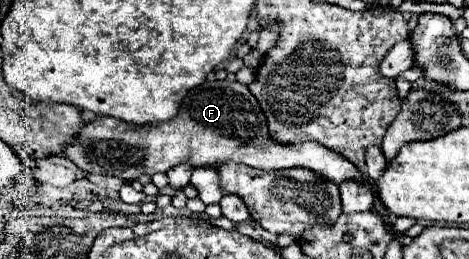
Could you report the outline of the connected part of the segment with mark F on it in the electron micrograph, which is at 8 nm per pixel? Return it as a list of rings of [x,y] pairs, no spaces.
[[[207,79],[203,85],[191,89],[179,113],[171,121],[133,127],[113,117],[97,117],[85,123],[81,131],[65,147],[63,155],[85,173],[115,175],[123,181],[135,181],[141,175],[167,173],[171,167],[189,163],[191,167],[213,167],[217,163],[235,161],[263,171],[277,169],[309,169],[321,177],[329,177],[335,185],[355,179],[365,183],[367,177],[343,155],[331,155],[331,149],[317,143],[301,143],[297,147],[279,145],[271,139],[265,113],[261,111],[255,95],[241,83]]]

